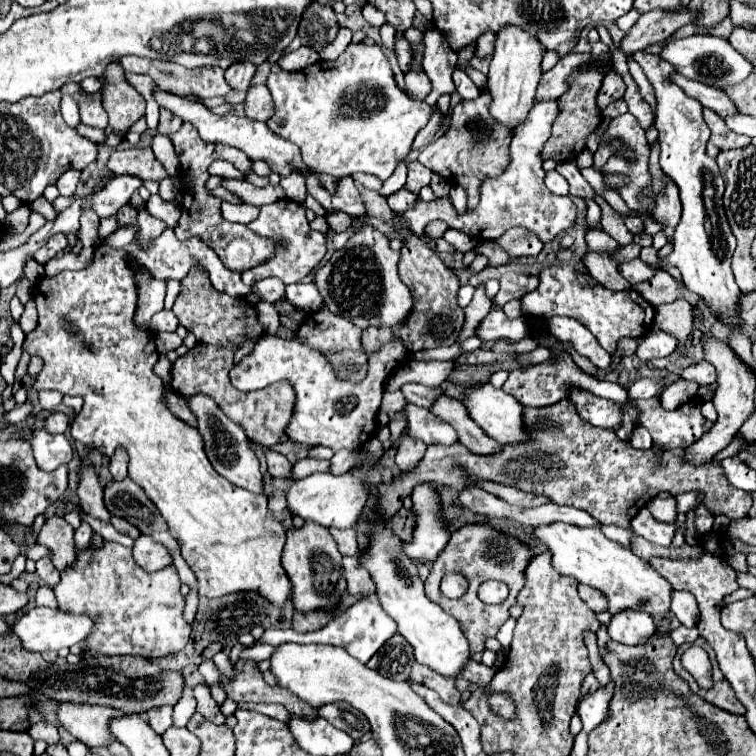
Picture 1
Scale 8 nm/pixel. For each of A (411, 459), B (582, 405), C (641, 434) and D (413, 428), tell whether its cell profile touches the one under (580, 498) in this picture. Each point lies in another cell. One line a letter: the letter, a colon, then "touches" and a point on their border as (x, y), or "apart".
A: touches (418, 463)
B: touches (586, 420)
C: touches (638, 448)
D: touches (443, 444)

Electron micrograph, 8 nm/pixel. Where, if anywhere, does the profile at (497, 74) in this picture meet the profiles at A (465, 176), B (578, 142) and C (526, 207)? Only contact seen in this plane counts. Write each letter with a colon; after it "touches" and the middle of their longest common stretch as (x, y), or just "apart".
A: touches (493, 116)
B: apart
C: touches (524, 119)

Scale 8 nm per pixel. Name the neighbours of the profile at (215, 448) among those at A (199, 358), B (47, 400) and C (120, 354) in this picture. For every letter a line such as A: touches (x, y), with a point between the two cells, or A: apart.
A: touches (224, 412)
B: apart
C: touches (218, 472)

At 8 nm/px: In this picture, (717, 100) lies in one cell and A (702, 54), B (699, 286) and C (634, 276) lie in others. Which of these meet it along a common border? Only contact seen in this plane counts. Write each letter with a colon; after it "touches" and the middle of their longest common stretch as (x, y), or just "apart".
A: touches (700, 82)
B: touches (685, 92)
C: apart

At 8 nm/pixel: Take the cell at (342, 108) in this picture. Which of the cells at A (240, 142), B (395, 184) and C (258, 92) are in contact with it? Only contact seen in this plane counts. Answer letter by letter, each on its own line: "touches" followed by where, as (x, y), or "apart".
A: touches (291, 143)
B: touches (393, 170)
C: touches (272, 101)

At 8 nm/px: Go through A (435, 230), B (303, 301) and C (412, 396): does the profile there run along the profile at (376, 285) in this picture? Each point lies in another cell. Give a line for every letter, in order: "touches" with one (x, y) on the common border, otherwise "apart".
A: apart
B: touches (318, 291)
C: apart

